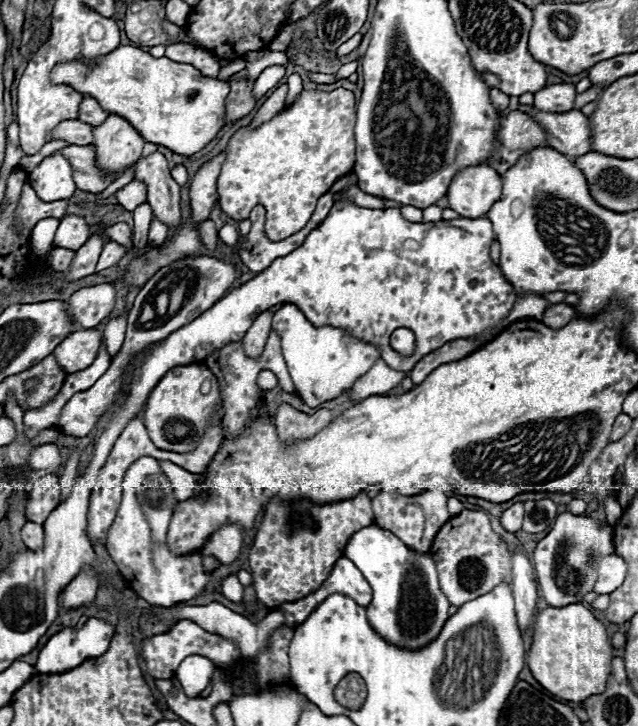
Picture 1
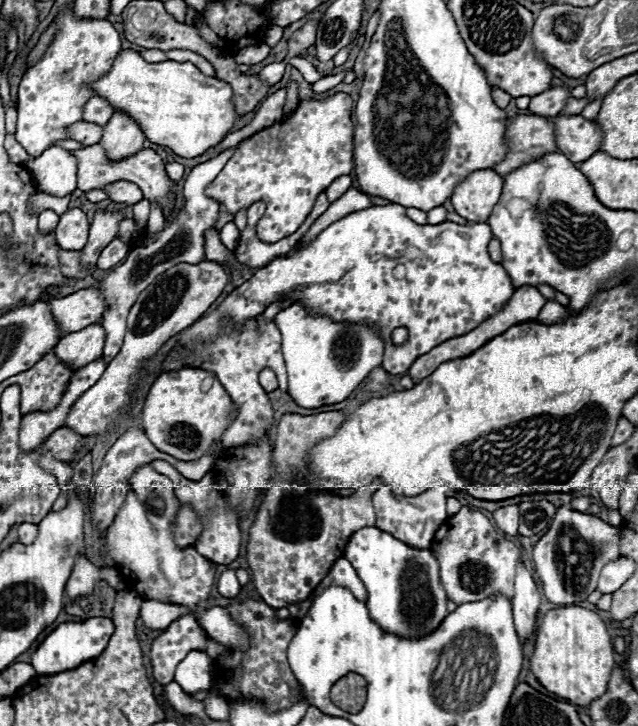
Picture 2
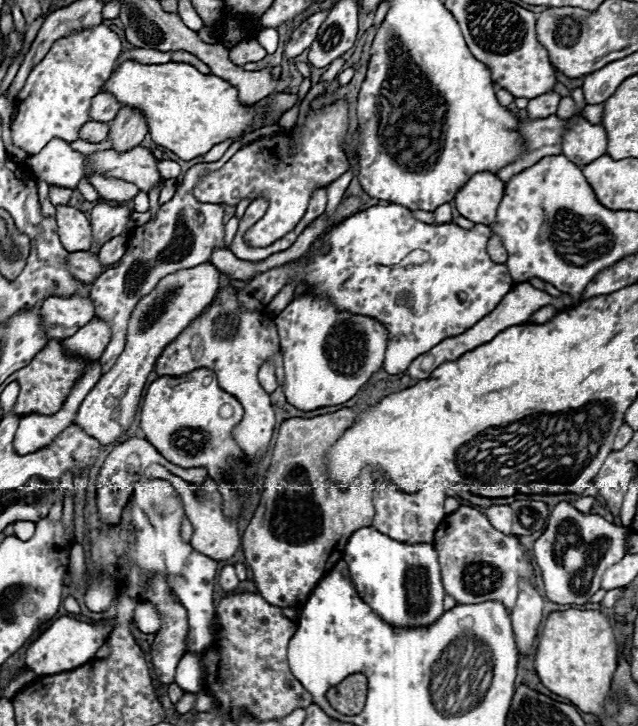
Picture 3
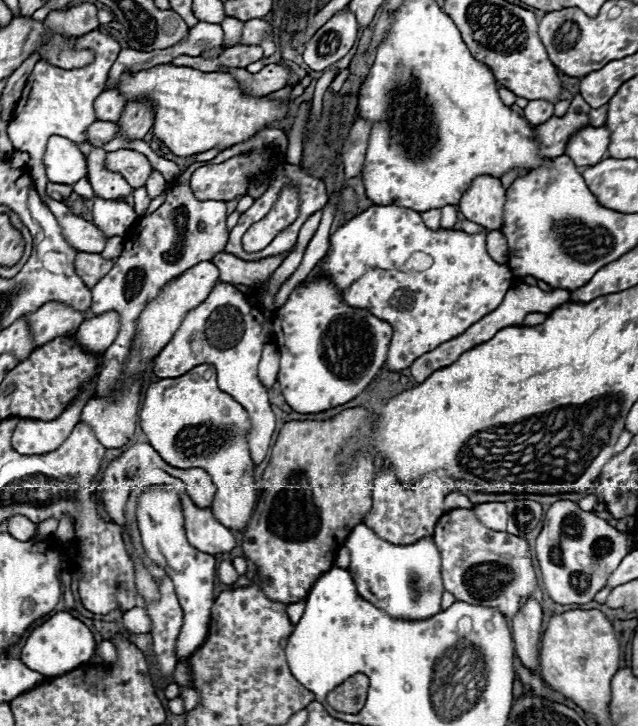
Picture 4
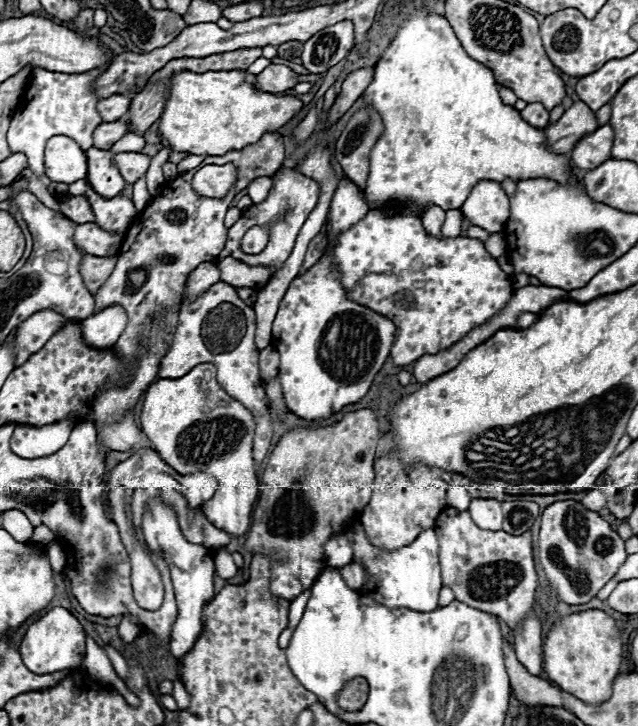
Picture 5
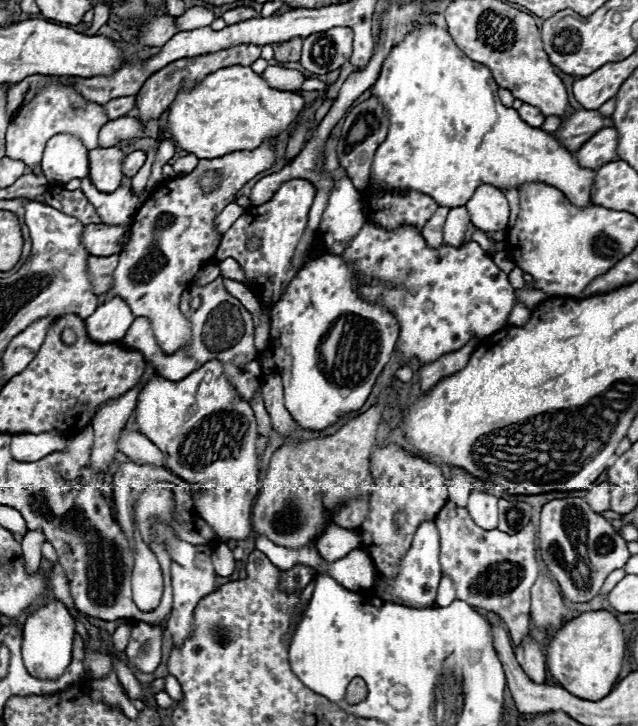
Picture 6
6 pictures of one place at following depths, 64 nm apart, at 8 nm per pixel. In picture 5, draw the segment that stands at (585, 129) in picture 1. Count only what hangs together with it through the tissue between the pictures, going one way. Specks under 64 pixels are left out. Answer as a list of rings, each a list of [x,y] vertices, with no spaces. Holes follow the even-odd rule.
[[[608,124],[600,126],[596,132],[592,132],[590,136],[584,136],[574,146],[574,150],[570,152],[570,160],[574,162],[574,166],[582,170],[592,170],[612,158],[610,154],[612,144],[614,144],[614,130]]]

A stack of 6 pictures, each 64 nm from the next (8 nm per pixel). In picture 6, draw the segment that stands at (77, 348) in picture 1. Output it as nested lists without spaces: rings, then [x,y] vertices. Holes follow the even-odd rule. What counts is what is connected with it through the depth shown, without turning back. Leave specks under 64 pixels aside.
[[[116,296],[100,304],[96,312],[88,316],[84,322],[86,322],[88,336],[94,342],[106,344],[106,342],[120,342],[126,336],[132,320],[134,314],[130,312],[130,306]]]

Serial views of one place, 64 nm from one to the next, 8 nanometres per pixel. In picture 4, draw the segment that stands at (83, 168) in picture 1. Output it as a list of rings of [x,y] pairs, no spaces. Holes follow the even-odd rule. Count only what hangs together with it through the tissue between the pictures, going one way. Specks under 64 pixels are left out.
[[[118,150],[118,152],[108,152],[106,156],[106,166],[114,172],[120,172],[124,176],[124,180],[132,186],[144,186],[150,172],[152,172],[152,164],[150,160],[134,150]]]

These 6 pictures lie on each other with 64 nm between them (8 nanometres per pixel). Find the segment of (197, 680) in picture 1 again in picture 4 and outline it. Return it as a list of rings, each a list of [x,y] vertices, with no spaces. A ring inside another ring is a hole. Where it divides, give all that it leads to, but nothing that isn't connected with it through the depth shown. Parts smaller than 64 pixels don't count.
[[[188,658],[186,660],[180,660],[176,664],[176,670],[174,670],[174,680],[176,684],[180,686],[192,686],[192,678],[190,678],[190,670],[188,670]]]

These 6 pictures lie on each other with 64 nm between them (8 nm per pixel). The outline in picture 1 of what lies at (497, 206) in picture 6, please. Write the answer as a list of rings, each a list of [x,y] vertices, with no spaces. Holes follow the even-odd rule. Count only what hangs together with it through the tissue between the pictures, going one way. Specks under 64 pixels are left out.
[[[470,166],[458,172],[456,178],[452,180],[448,190],[448,202],[450,202],[450,208],[464,218],[484,218],[492,208],[492,204],[500,200],[500,194],[502,194],[502,178],[498,172],[494,172],[494,168]]]

